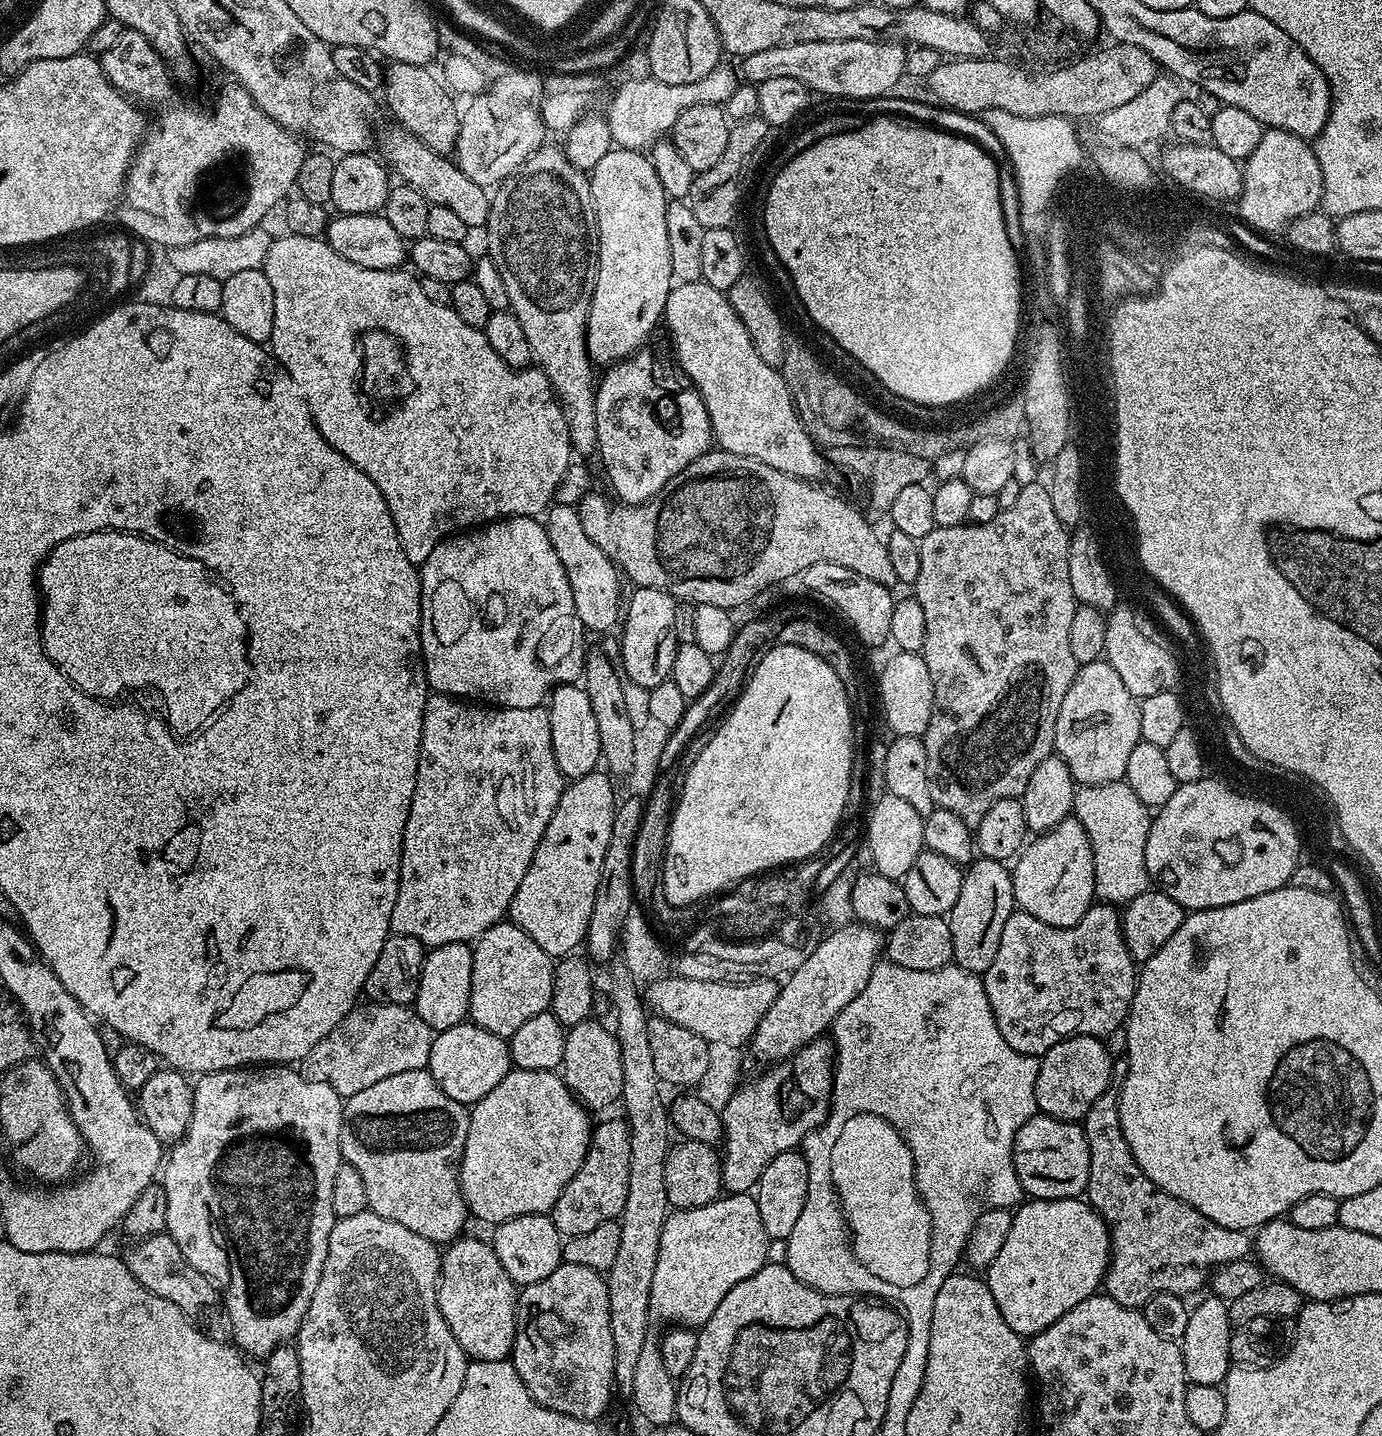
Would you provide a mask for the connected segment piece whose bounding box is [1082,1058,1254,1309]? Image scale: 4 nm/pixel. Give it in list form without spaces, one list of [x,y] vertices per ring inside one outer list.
[[[1113,1059],[1111,1086],[1100,1095],[1098,1102],[1094,1102],[1094,1106],[1090,1106],[1082,1121],[1086,1146],[1090,1150],[1086,1199],[1095,1212],[1107,1222],[1112,1238],[1112,1255],[1108,1258],[1103,1291],[1122,1306],[1143,1309],[1144,1305],[1155,1300],[1160,1292],[1188,1298],[1191,1292],[1196,1292],[1203,1284],[1205,1287],[1209,1283],[1216,1269],[1224,1264],[1245,1259],[1253,1251],[1254,1240],[1248,1232],[1226,1230],[1226,1226],[1210,1222],[1210,1218],[1206,1218],[1206,1214],[1198,1214],[1194,1206],[1174,1198],[1174,1194],[1166,1194],[1166,1190],[1150,1182],[1138,1162],[1134,1162],[1134,1154],[1130,1154],[1130,1146],[1122,1134],[1120,1121],[1120,1087],[1126,1078],[1127,1069],[1127,1059]]]

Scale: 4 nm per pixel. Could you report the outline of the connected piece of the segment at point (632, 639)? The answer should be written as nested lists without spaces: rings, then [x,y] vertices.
[[[636,588],[633,593],[622,612],[619,663],[627,683],[650,689],[672,675],[678,643],[678,601],[669,592],[653,588]]]

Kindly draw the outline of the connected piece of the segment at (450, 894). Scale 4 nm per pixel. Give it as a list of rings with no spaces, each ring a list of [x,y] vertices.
[[[429,695],[424,707],[424,721],[422,722],[416,793],[410,802],[410,814],[406,818],[406,826],[404,827],[398,898],[394,902],[394,910],[392,911],[391,931],[397,936],[418,938],[429,949],[434,949],[450,942],[458,942],[459,944],[475,942],[479,940],[482,933],[490,930],[490,926],[501,923],[508,916],[508,907],[514,894],[518,894],[522,874],[526,874],[526,870],[530,870],[534,850],[538,850],[538,842],[542,842],[542,834],[546,834],[546,826],[558,806],[565,787],[566,778],[558,770],[558,762],[554,762],[554,746],[550,738],[550,718],[547,707],[477,706],[475,703],[465,702],[454,696]]]

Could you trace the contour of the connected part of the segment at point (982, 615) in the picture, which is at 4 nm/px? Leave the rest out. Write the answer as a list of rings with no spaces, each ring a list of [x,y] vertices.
[[[1037,482],[1021,487],[1018,502],[1014,502],[1014,506],[1003,509],[998,514],[998,518],[993,518],[990,522],[981,524],[965,522],[958,526],[936,527],[918,541],[922,563],[918,569],[914,595],[922,606],[922,614],[926,618],[926,642],[922,655],[926,662],[926,670],[930,670],[930,682],[934,682],[932,717],[930,726],[922,737],[926,746],[926,762],[932,783],[930,794],[937,808],[952,811],[972,830],[980,825],[986,810],[990,810],[994,802],[1014,800],[1023,796],[1026,782],[1030,782],[1030,774],[1034,774],[1038,762],[1042,762],[1054,752],[1058,710],[1062,710],[1062,698],[1066,698],[1066,690],[1070,690],[1070,682],[1074,682],[1078,667],[1074,662],[1074,653],[1070,651],[1070,622],[1074,622],[1074,610],[1078,607],[1078,603],[1073,587],[1070,586],[1069,537],[1069,529],[1054,514],[1047,487]]]

